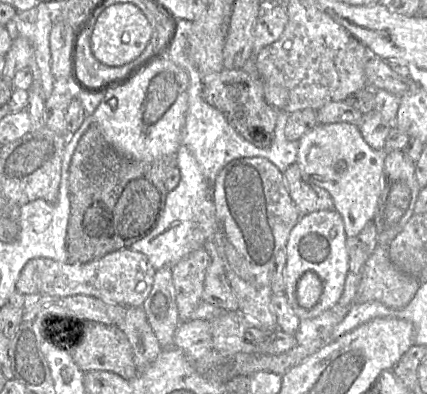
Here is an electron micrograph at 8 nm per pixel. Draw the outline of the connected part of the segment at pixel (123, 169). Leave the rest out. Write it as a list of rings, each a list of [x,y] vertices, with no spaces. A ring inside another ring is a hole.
[[[91,124],[85,133],[81,136],[77,147],[71,158],[69,166],[69,199],[71,203],[71,212],[67,228],[66,236],[66,250],[68,252],[69,261],[66,263],[88,263],[102,258],[103,256],[117,250],[127,249],[133,243],[146,237],[157,225],[162,211],[164,209],[167,191],[165,188],[165,179],[168,170],[176,167],[176,154],[175,156],[166,156],[152,162],[138,162],[131,160],[121,153],[119,153],[104,137],[100,128],[96,124]]]

